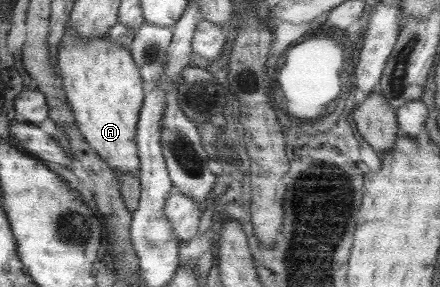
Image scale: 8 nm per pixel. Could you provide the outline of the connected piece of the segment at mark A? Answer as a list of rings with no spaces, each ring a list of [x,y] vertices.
[[[65,26],[58,49],[56,49],[56,69],[58,76],[62,80],[62,93],[64,93],[65,103],[70,108],[74,125],[78,129],[79,135],[91,148],[98,158],[106,163],[119,180],[121,176],[137,176],[139,169],[139,158],[134,142],[137,119],[140,107],[145,96],[142,91],[141,77],[138,68],[134,65],[133,59],[127,48],[121,44],[114,44],[107,39],[107,34],[102,36],[87,37],[81,40],[75,32]]]

